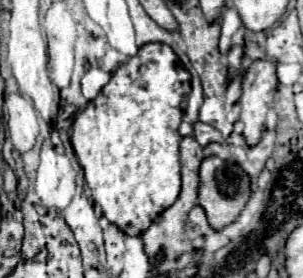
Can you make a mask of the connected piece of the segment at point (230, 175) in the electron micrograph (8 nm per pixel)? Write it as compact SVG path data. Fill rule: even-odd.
M207 156L201 162L199 204L203 206L211 228L223 230L225 226L229 226L243 212L249 196L251 196L251 178L245 174L245 170L239 164L231 160L221 160L217 156Z

